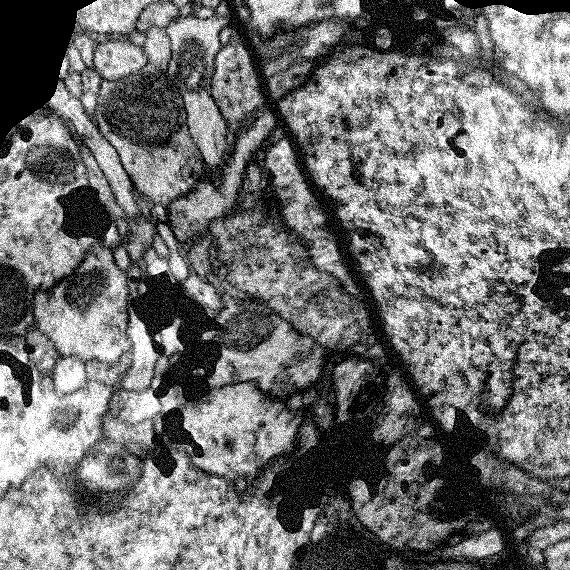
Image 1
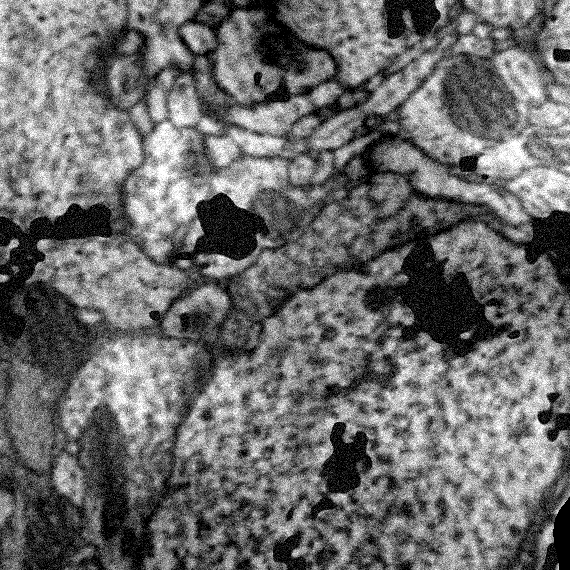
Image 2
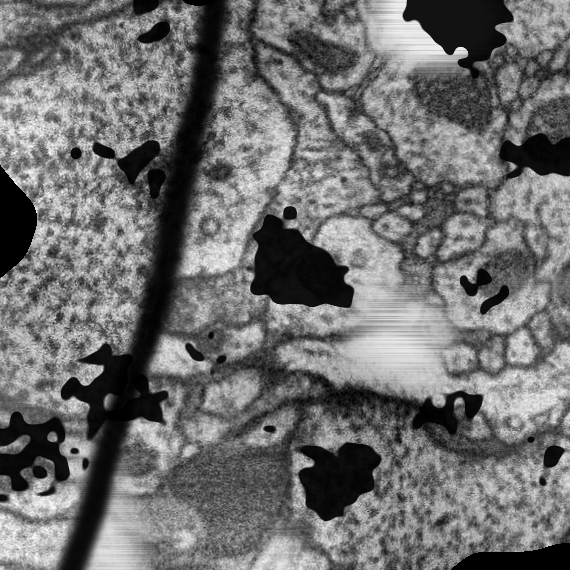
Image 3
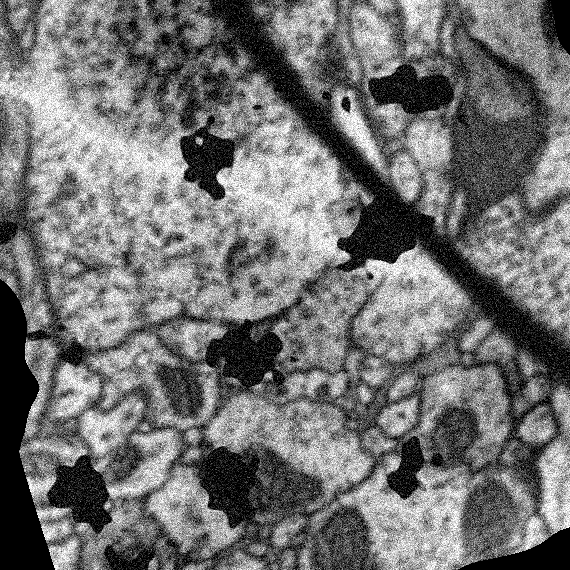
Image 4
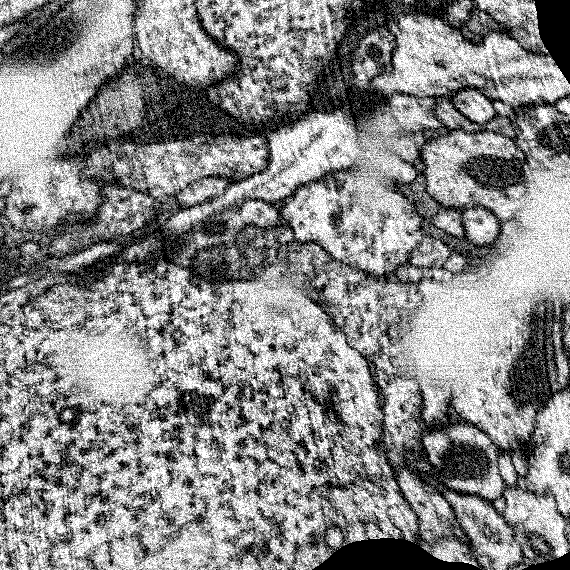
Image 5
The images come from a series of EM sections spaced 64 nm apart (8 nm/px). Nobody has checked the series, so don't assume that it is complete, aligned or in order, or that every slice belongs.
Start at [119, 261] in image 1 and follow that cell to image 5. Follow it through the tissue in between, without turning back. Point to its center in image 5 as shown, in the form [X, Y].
[482, 227]

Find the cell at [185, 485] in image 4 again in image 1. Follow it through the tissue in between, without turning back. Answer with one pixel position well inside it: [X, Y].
[114, 60]

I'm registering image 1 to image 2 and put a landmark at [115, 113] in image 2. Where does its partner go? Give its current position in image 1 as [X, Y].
[143, 480]

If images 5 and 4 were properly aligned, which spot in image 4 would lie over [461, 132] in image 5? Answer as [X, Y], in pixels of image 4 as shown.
[508, 406]

